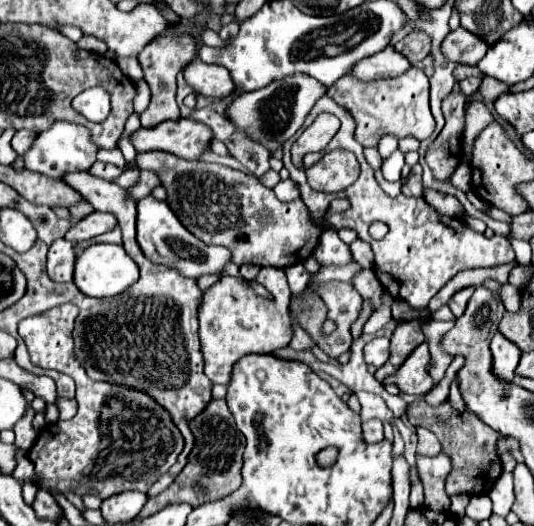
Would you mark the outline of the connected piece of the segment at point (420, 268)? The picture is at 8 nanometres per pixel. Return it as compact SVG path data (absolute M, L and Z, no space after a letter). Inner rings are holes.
M320 97L314 103L314 109L308 113L306 123L312 123L312 119L316 119L316 115L320 111L334 113L342 121L340 131L332 137L332 141L322 151L306 153L302 159L302 163L304 163L302 167L296 167L290 161L290 145L296 139L296 135L294 135L292 139L288 139L284 143L284 159L282 159L284 167L290 171L290 179L298 183L302 201L308 205L308 211L314 217L314 221L318 221L320 225L332 227L332 229L348 227L348 229L356 231L358 239L370 241L372 251L374 251L374 273L386 293L390 293L394 299L406 301L412 309L426 309L428 301L458 271L476 269L476 267L496 267L502 263L510 263L514 259L514 249L506 237L494 235L488 239L482 233L476 233L474 229L470 229L464 223L464 219L448 219L448 217L444 219L432 205L426 203L424 197L406 197L402 193L398 197L386 195L382 191L382 187L376 183L372 167L366 163L366 159L362 155L362 145L358 145L358 141L354 139L354 117L350 117L350 113L346 113L346 109L342 109L338 103L334 103L334 99ZM334 149L346 149L356 155L356 159L360 161L360 169L362 169L360 177L350 187L346 187L344 191L338 191L338 193L320 193L320 191L310 189L310 185L306 183L306 169L312 167L328 151L334 151ZM336 197L350 197L352 207L344 213L328 213L328 205ZM374 221L382 221L390 229L382 241L374 241L368 235L368 227Z

